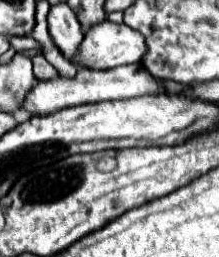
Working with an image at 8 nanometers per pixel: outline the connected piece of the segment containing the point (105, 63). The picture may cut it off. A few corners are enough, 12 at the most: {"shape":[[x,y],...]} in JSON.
{"shape":[[109,19],[93,25],[73,61],[87,69],[139,63],[145,39]]}

